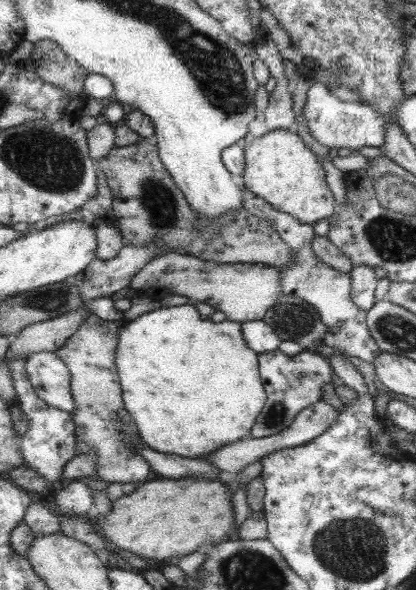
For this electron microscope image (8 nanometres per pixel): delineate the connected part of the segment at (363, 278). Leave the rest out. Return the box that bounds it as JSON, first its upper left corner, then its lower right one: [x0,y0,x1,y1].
[348,265,379,313]

